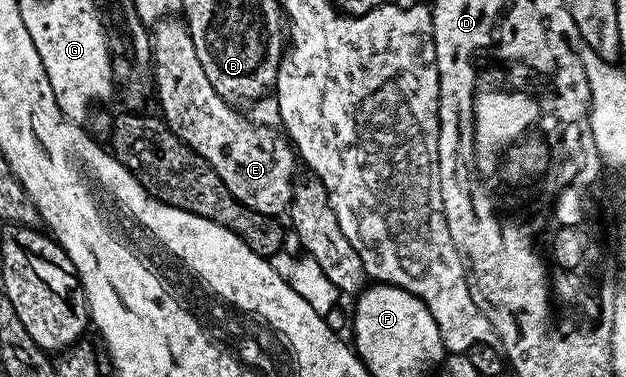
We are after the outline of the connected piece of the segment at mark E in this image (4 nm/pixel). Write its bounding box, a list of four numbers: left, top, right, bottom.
[150,17,298,216]

